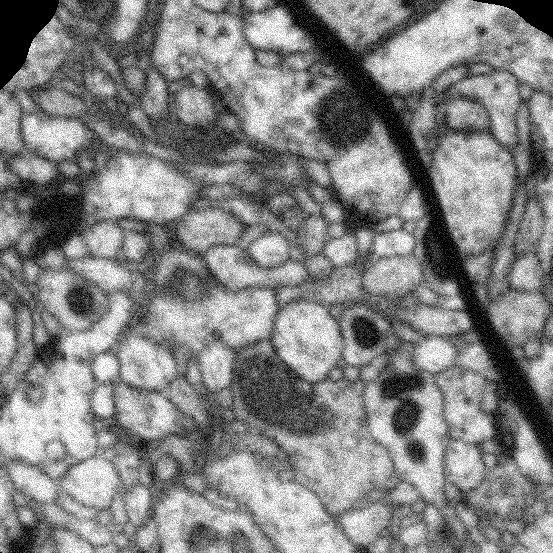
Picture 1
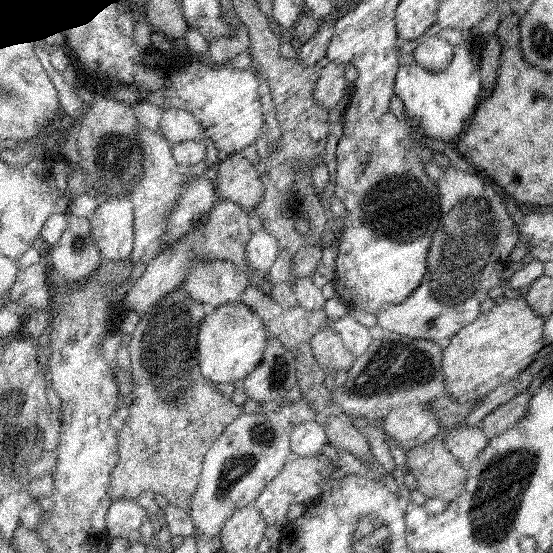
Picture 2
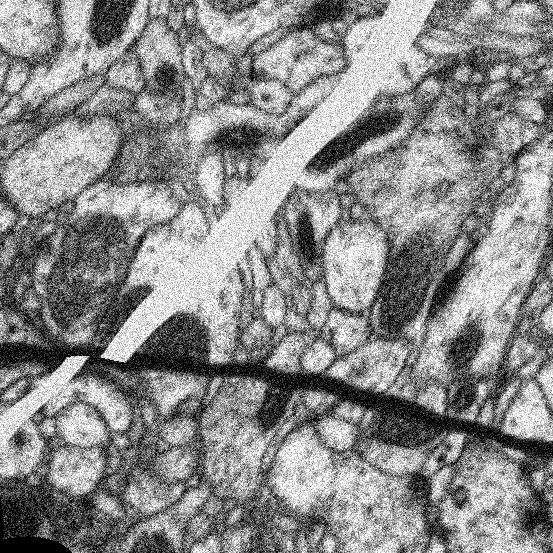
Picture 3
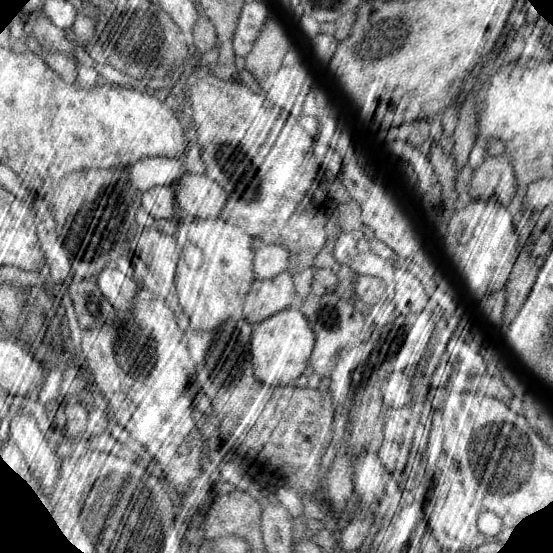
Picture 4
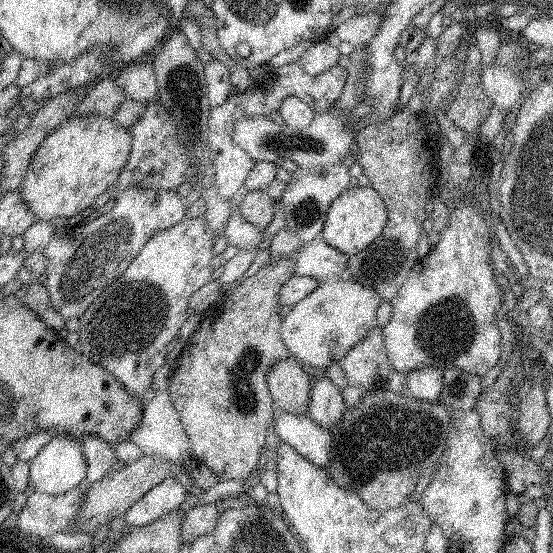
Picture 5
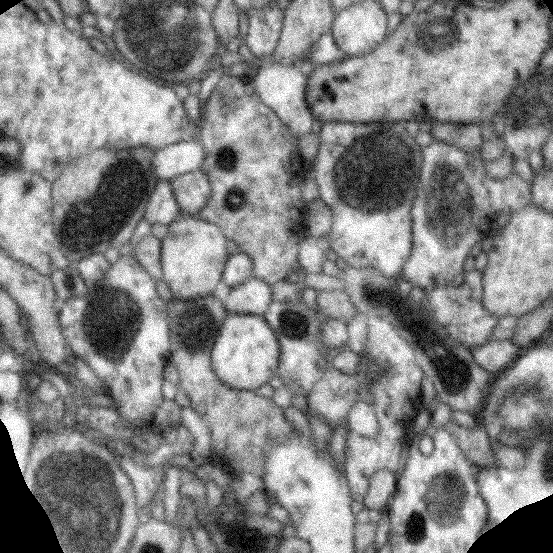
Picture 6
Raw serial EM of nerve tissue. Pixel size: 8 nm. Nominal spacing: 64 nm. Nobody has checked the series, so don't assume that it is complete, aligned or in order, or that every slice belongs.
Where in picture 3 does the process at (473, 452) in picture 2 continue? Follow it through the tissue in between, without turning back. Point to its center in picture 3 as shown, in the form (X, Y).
(127, 72)

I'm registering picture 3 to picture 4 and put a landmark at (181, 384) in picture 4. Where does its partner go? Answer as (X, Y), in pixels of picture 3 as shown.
(452, 290)

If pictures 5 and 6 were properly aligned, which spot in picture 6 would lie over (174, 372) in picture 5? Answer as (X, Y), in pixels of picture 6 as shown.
(298, 153)

